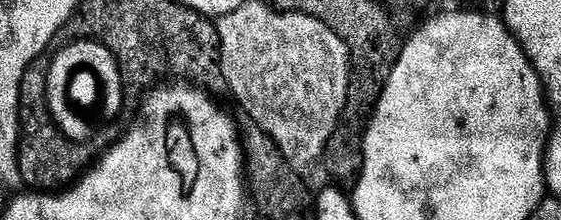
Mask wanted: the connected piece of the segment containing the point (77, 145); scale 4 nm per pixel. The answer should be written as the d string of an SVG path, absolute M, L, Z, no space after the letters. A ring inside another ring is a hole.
M41 60L34 61L24 71L18 96L18 170L23 182L34 191L58 191L69 186L96 157L89 144L67 140L54 125L47 109L46 74L47 66Z

